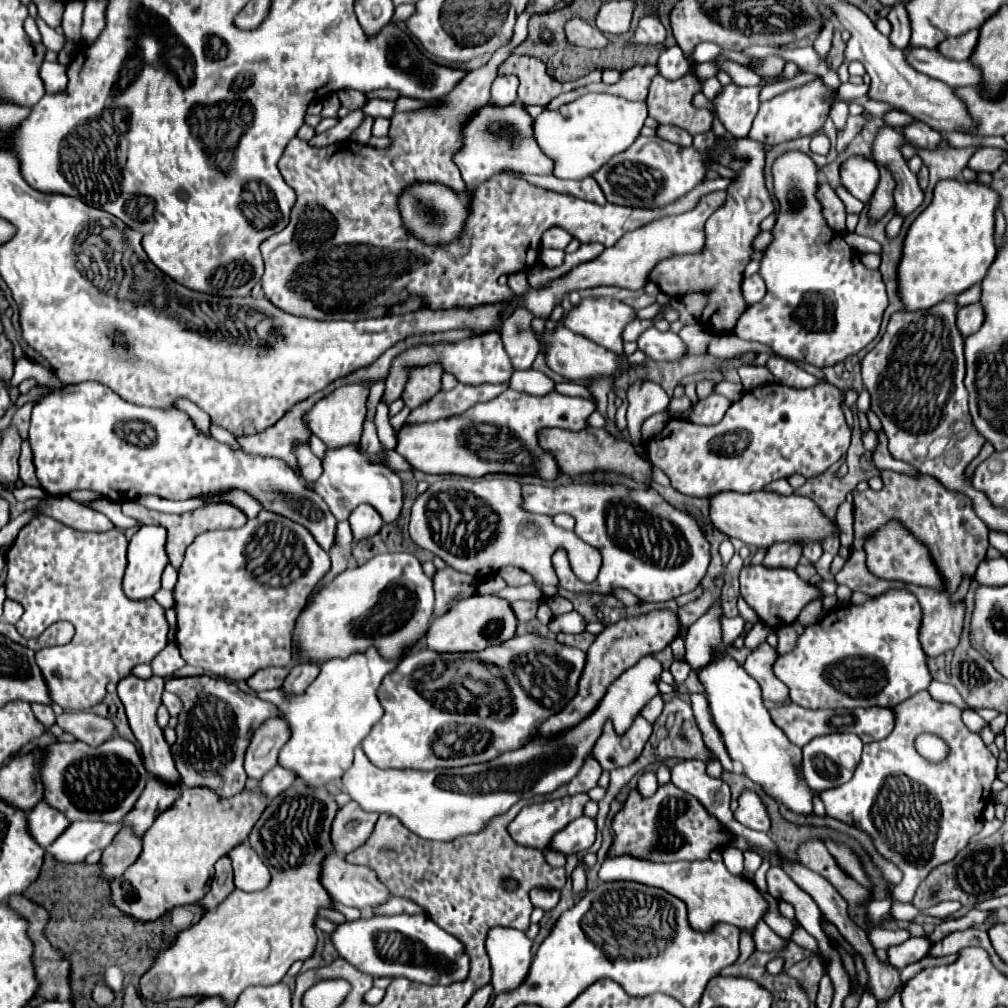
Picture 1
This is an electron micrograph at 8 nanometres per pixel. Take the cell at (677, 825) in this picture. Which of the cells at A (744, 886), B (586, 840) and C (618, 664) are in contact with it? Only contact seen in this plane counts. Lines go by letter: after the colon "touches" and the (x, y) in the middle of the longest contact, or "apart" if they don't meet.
A: touches (656, 861)
B: apart
C: apart

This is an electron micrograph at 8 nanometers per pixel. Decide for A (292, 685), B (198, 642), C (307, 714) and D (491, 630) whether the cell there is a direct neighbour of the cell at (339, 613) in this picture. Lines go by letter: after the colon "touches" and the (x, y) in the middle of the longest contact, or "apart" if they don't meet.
A: touches (309, 662)
B: touches (296, 620)
C: touches (362, 651)
D: touches (426, 630)

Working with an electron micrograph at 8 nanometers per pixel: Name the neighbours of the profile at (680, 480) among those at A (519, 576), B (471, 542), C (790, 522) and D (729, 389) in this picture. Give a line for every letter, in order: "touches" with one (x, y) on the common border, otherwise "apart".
A: apart
B: apart
C: touches (737, 490)
D: touches (739, 397)

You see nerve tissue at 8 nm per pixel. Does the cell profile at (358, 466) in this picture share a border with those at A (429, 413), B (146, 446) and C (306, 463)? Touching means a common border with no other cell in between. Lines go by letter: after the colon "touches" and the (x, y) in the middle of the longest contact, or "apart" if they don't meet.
A: apart
B: touches (325, 502)
C: touches (320, 472)

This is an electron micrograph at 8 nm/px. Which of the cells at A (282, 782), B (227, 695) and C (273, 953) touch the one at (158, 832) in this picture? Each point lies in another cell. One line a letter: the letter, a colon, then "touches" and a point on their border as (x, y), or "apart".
A: touches (263, 794)
B: touches (213, 790)
C: touches (257, 820)

